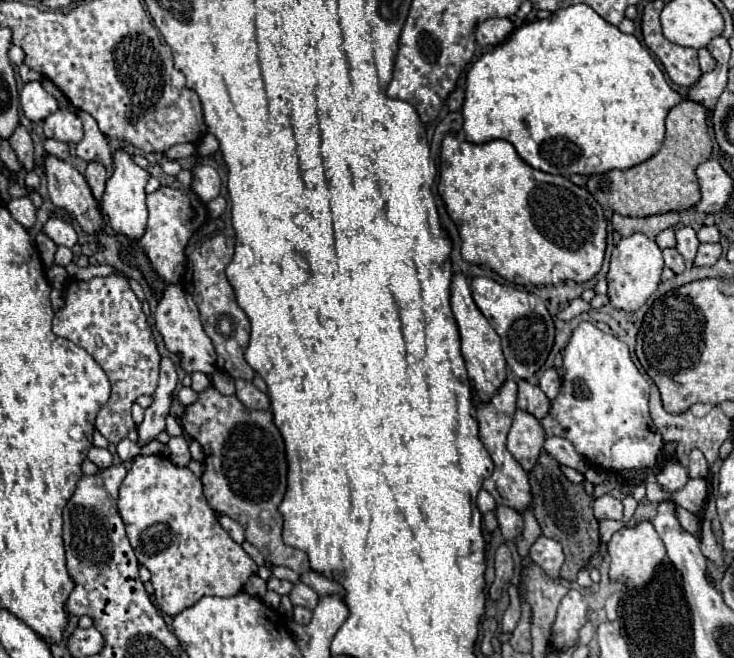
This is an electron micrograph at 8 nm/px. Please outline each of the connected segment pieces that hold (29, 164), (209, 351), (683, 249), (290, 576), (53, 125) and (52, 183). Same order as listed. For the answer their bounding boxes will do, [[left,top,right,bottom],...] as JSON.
[[10,125,34,171],[154,283,216,375],[676,227,698,263],[272,566,300,584],[44,109,84,143],[44,155,104,233]]

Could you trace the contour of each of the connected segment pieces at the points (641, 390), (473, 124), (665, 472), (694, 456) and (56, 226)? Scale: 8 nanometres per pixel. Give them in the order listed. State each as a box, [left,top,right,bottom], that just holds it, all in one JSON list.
[[540,321,664,473],[462,3,682,177],[656,461,688,491],[688,449,708,477],[42,219,78,247]]

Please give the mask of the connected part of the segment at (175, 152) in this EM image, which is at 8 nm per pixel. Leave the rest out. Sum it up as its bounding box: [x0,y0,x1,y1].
[166,143,196,160]

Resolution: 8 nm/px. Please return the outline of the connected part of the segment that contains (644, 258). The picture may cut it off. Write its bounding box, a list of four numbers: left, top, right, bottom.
[608,233,662,311]

